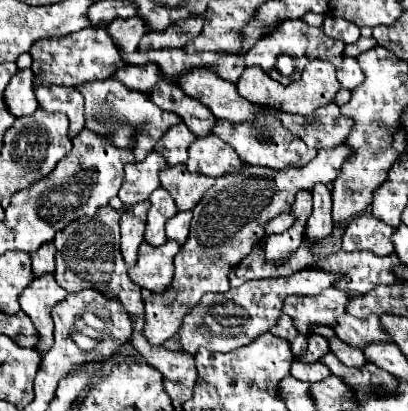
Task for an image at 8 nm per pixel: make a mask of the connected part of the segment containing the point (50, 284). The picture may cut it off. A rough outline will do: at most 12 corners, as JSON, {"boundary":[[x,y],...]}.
{"boundary":[[45,273],[21,293],[21,311],[39,331],[37,349],[53,343],[51,305],[67,297]]}

